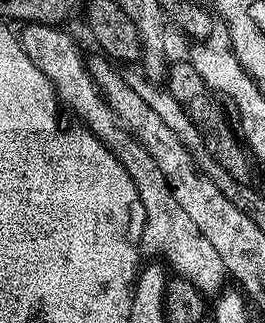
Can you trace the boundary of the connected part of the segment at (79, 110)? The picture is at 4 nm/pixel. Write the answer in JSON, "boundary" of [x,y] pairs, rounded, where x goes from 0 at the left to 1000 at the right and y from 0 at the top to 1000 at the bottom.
{"boundary":[[[109,71],[83,90],[94,93],[75,93],[72,124],[87,158],[102,183],[117,183],[117,195],[132,195],[132,207],[147,207],[147,220],[162,220],[177,245],[192,245],[219,316],[257,347],[264,337],[306,372],[294,378],[336,399],[358,430],[374,430],[374,443],[389,443],[389,455],[404,455],[404,467],[419,467],[434,492],[449,492],[449,505],[464,505],[479,542],[502,548],[547,644],[547,703],[532,712],[528,740],[543,780],[608,783],[623,771],[619,805],[664,854],[721,864],[721,876],[736,876],[736,889],[751,889],[766,910],[830,907],[857,870],[842,802],[826,802],[826,786],[811,765],[796,765],[796,749],[766,740],[751,703],[721,690],[706,653],[675,641],[660,604],[645,604],[645,579],[630,579],[630,554],[615,554],[615,529],[600,529],[585,492],[555,480],[555,455],[540,455],[540,443],[525,443],[525,430],[509,430],[509,418],[494,418],[494,406],[464,393],[434,344],[419,344],[404,307],[381,291],[381,272],[343,232],[325,167],[306,167],[287,121],[268,105],[242,102],[242,87],[211,77]]]}

